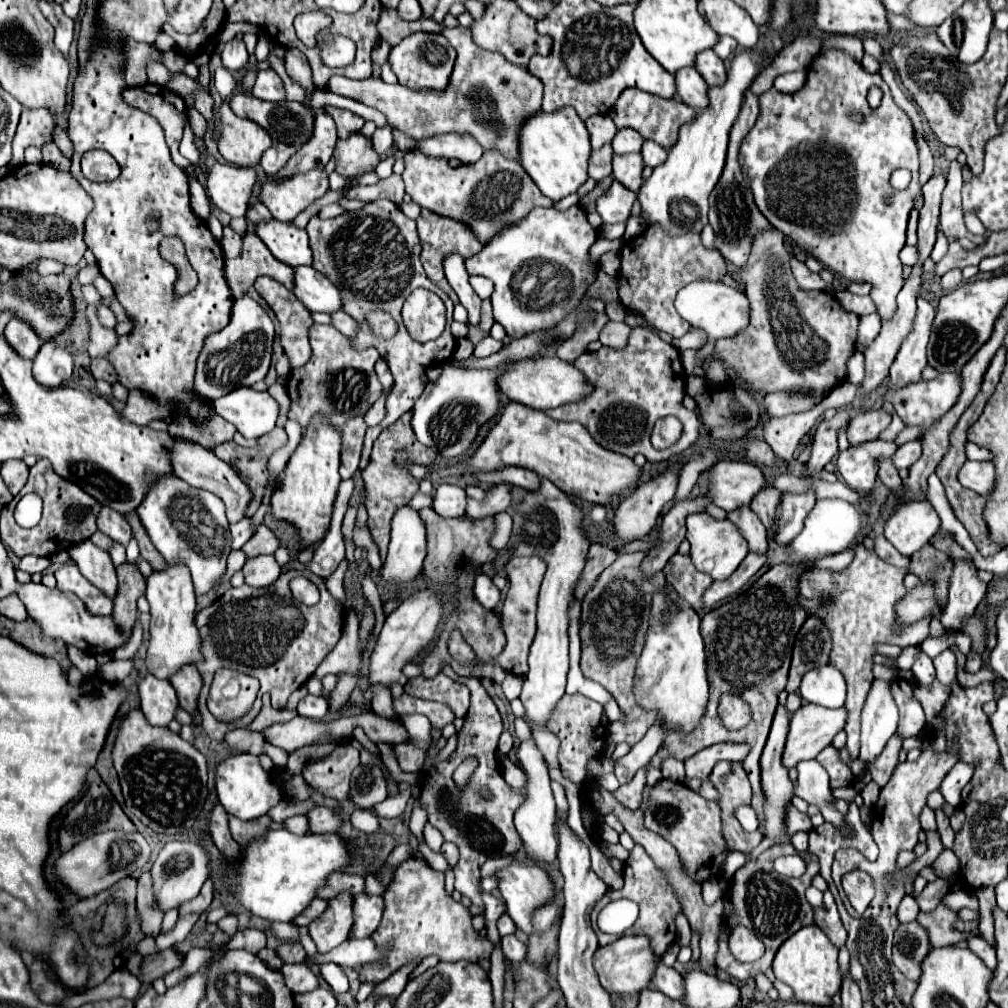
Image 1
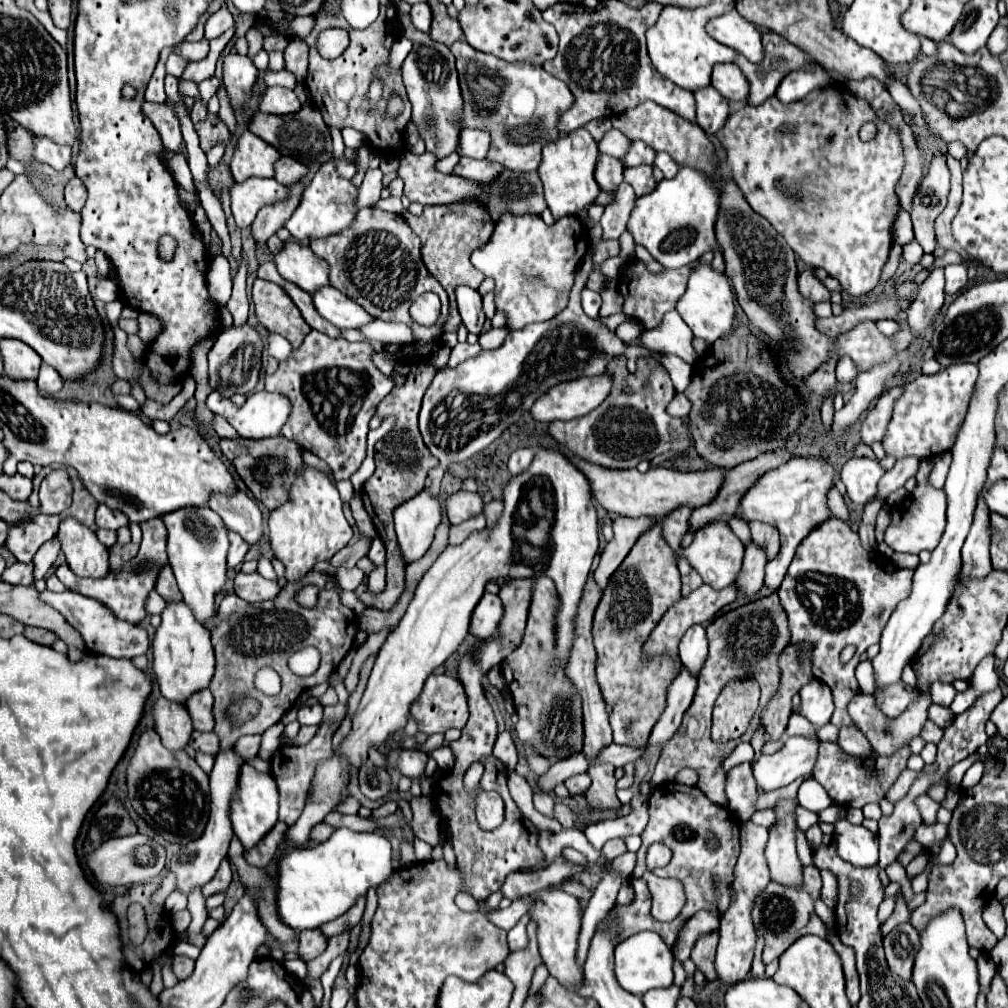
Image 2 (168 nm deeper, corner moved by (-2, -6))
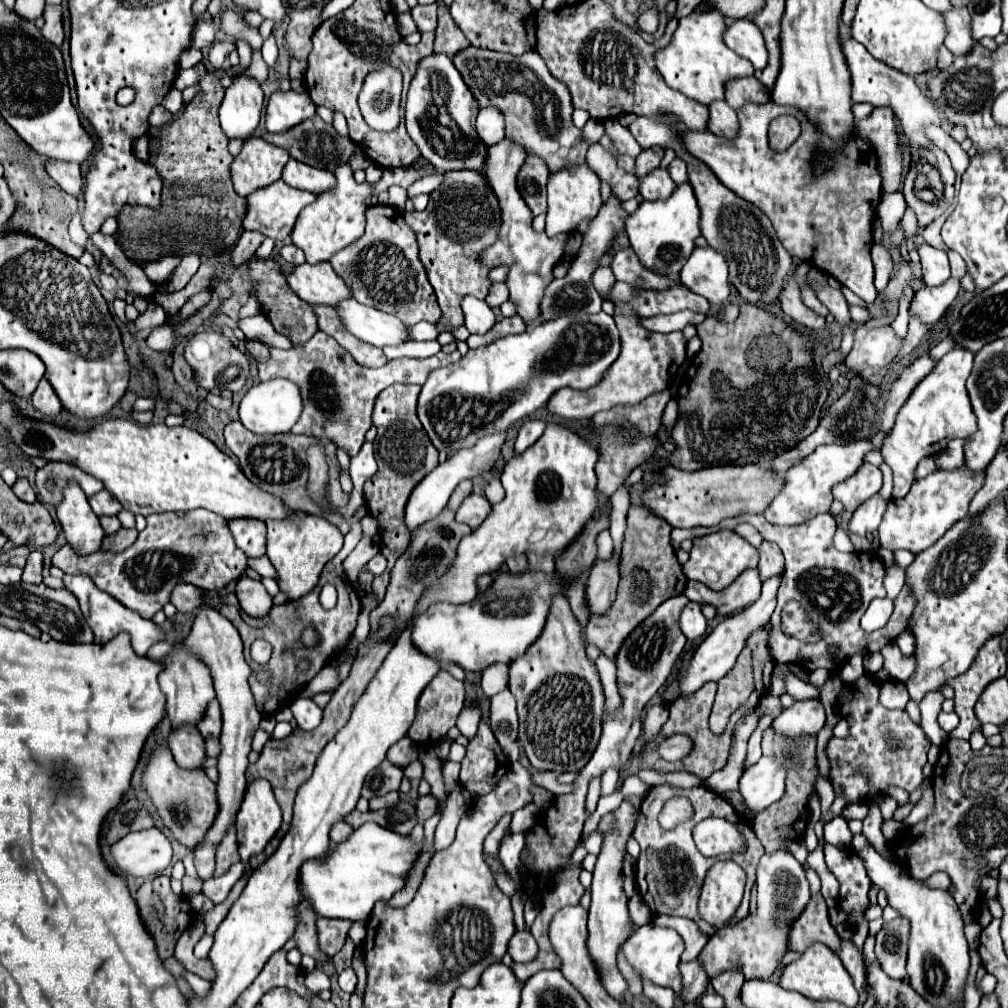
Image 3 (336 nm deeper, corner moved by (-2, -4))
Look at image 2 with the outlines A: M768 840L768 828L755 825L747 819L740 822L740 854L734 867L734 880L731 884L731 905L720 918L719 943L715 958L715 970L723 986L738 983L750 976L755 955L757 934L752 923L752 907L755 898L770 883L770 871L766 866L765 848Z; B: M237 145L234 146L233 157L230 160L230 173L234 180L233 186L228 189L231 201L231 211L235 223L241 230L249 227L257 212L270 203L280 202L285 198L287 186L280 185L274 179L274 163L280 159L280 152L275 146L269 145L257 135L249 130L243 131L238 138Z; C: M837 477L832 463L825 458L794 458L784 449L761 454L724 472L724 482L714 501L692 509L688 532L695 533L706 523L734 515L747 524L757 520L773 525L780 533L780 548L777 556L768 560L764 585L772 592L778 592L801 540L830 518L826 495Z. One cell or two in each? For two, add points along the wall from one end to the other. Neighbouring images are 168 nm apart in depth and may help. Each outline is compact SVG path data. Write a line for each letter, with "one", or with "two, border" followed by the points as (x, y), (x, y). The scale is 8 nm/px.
A: one
B: two, border (273, 178), (249, 176), (241, 181), (234, 182)
C: two, border (792, 457), (780, 465), (767, 470), (752, 484), (740, 498), (736, 514)

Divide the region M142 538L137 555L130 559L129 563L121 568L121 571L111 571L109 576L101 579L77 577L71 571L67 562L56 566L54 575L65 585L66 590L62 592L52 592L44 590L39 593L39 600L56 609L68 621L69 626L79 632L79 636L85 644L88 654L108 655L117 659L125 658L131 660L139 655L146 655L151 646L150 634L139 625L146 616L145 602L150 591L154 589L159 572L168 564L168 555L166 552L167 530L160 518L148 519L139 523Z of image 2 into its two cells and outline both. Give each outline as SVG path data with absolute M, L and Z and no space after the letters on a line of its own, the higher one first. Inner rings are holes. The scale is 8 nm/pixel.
M160 518L148 519L139 523L142 538L137 555L130 559L129 563L121 568L121 571L111 571L109 576L101 579L77 577L71 571L67 562L56 566L54 575L65 585L66 590L71 590L84 595L84 597L95 599L105 604L105 607L113 612L118 619L123 619L132 624L139 624L146 616L145 602L150 591L154 589L159 572L168 564L166 552L167 530Z
M44 590L39 593L39 600L56 609L68 621L69 626L79 632L88 654L108 655L117 659L131 660L139 655L146 655L151 646L150 634L139 624L132 624L123 619L118 619L105 604L95 599L84 597L71 590L52 592Z

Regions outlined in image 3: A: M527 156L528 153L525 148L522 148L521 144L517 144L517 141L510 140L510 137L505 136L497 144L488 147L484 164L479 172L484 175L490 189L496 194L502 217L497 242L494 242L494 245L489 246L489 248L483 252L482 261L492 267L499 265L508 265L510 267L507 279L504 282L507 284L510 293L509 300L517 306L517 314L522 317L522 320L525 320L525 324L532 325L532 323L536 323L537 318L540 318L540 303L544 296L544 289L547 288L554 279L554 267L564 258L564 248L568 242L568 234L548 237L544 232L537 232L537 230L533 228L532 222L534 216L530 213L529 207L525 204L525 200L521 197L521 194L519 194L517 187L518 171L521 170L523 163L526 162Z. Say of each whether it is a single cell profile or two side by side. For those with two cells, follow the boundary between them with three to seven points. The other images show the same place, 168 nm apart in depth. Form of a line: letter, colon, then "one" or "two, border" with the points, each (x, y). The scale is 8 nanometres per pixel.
A: one

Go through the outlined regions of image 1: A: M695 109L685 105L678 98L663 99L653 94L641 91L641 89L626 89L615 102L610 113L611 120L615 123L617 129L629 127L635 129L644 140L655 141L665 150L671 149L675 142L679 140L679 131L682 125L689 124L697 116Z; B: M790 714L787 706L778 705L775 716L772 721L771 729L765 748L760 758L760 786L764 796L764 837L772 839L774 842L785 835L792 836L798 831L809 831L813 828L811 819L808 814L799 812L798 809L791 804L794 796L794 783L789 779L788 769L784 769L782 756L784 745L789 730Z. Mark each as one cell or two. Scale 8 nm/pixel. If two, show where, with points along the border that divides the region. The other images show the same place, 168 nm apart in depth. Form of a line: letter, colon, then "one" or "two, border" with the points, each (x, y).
A: one
B: two, border (790, 803), (785, 816), (785, 831), (787, 833)

